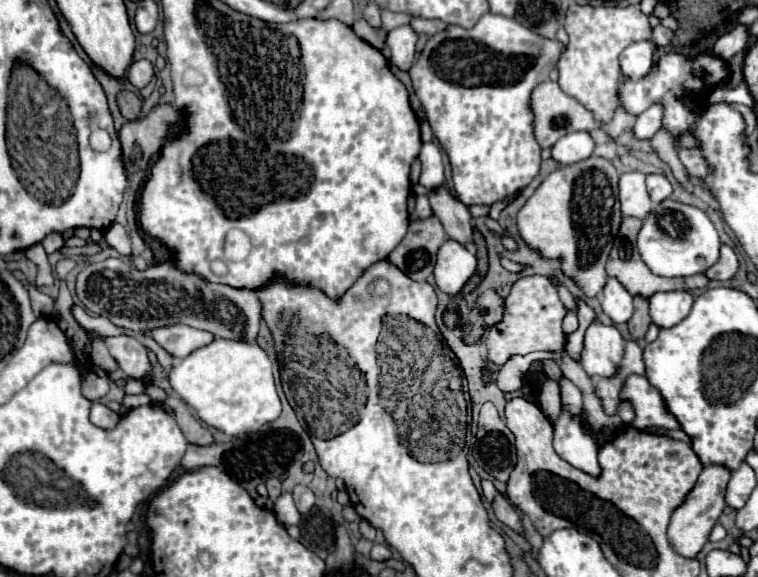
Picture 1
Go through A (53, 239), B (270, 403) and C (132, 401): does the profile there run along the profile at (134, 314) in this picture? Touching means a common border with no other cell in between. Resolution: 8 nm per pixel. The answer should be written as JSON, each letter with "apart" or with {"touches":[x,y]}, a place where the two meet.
{"A":"apart","B":{"touches":[235,339]},"C":"apart"}

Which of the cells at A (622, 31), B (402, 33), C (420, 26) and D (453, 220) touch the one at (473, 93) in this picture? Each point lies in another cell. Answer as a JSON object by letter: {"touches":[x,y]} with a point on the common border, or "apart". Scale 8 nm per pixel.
{"A":{"touches":[558,57]},"B":{"touches":[414,60]},"C":{"touches":[437,32]},"D":{"touches":[458,198]}}

